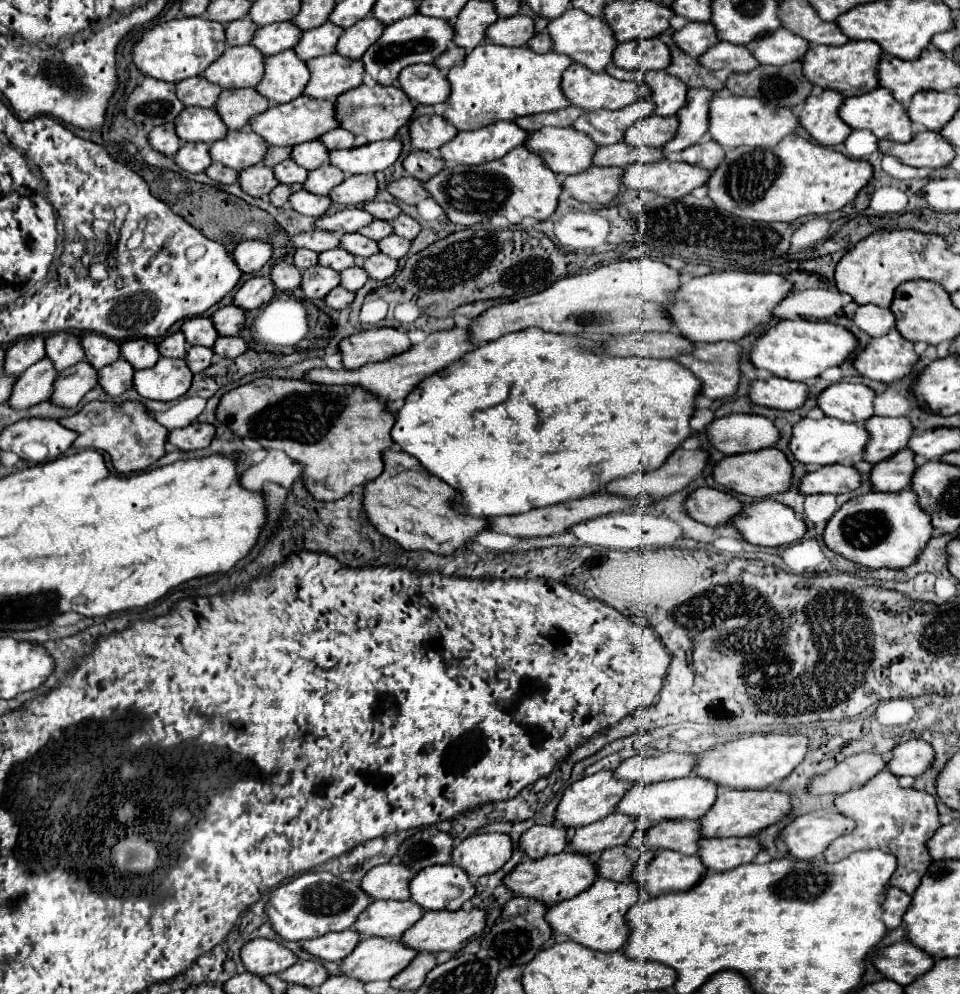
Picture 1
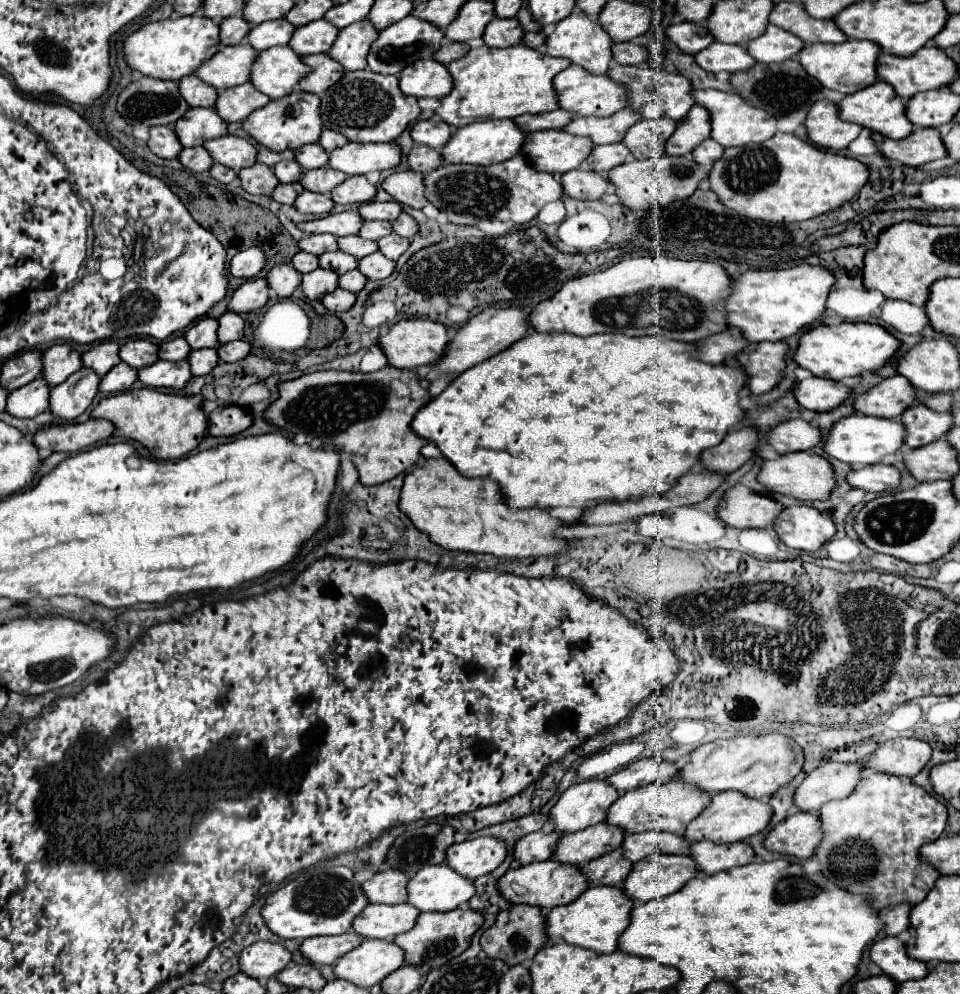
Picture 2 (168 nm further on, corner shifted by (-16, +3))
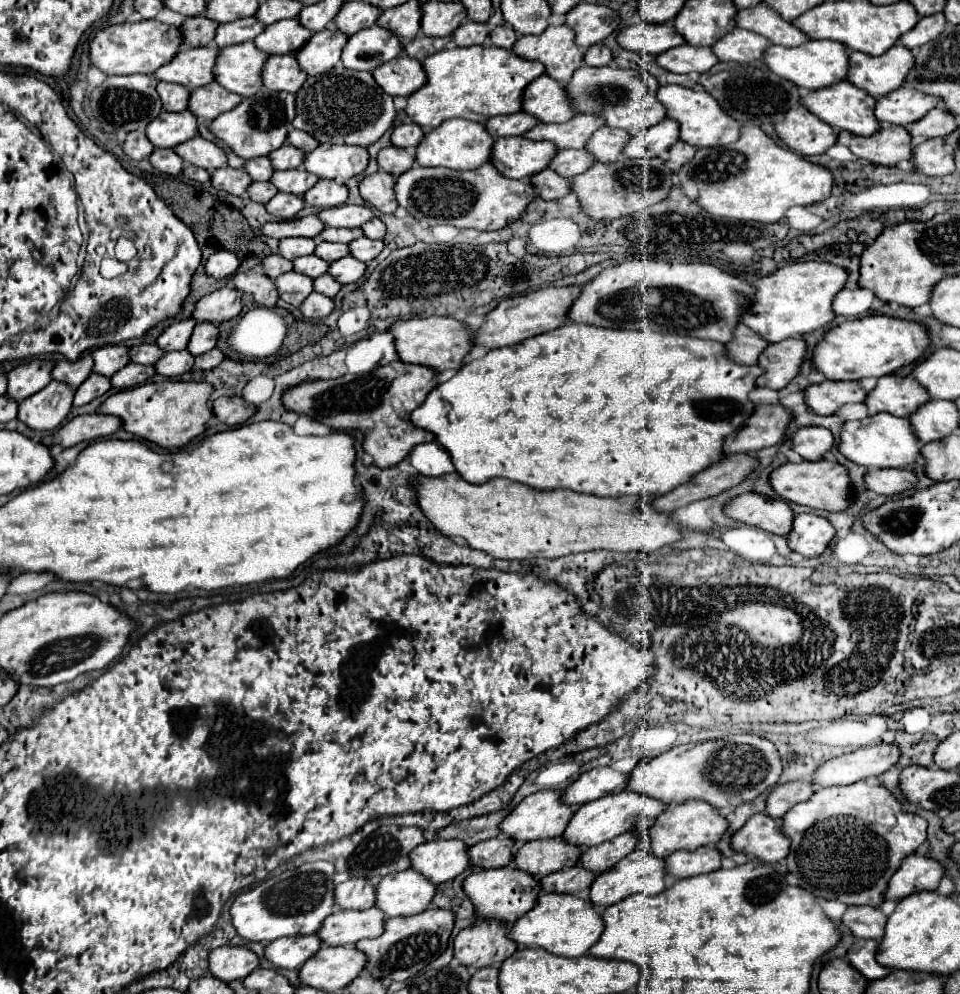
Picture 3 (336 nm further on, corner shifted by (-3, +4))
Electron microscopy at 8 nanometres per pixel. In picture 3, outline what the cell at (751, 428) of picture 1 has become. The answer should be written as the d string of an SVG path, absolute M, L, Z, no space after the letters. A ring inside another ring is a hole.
M801 427L791 435L793 449L807 461L823 459L835 445L835 437L825 427Z

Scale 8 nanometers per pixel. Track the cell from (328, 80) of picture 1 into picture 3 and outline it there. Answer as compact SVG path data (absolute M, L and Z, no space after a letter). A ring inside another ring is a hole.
M275 55L265 61L263 67L263 87L271 91L297 93L305 83L307 75L301 71L295 55Z

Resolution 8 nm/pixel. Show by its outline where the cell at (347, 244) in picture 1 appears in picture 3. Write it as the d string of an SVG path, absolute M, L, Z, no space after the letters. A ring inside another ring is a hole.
M323 241L323 243L319 243L319 245L315 247L315 255L317 255L317 257L323 257L323 259L329 261L329 263L333 263L333 261L349 255L349 247L347 247L345 243L325 243L325 241Z

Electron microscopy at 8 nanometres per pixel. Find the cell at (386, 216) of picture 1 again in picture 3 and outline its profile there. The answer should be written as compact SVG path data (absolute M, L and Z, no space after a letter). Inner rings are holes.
M339 205L319 211L317 217L325 223L325 227L357 227L373 219L373 213L365 205ZM353 221L363 221L363 223L353 223Z

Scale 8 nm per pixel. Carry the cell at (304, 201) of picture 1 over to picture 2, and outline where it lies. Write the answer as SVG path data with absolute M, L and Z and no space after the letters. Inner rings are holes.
M304 190L304 192L296 198L294 206L296 206L300 212L304 212L304 214L326 216L326 214L334 208L334 202L332 202L330 196L324 196L324 194L316 194L316 192Z

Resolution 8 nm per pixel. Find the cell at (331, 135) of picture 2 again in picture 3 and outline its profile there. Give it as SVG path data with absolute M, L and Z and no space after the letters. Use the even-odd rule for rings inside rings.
M289 129L289 133L287 133L287 143L299 147L299 149L305 151L305 153L313 151L313 149L319 145L311 135L307 135L307 133L299 131L299 129Z

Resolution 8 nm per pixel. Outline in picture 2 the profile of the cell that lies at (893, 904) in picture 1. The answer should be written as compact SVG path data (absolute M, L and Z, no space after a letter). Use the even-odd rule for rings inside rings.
M896 904L888 910L880 910L880 918L886 922L886 934L898 936L902 930L908 930L908 918L910 918L910 904Z

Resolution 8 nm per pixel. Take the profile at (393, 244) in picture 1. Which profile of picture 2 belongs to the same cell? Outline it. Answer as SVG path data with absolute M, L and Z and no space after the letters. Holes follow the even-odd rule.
M390 234L390 236L384 236L378 240L378 246L380 246L380 252L390 258L390 260L398 260L410 246L410 240L408 238L400 238L398 234Z

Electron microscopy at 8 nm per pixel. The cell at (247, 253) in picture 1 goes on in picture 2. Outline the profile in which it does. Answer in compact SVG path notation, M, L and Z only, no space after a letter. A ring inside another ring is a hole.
M252 246L238 252L230 260L230 274L240 276L240 278L256 278L264 266L266 266L264 250L260 250L258 246Z

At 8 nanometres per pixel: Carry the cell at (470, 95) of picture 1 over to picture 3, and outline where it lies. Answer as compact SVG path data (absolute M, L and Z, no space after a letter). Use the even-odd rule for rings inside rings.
M489 43L443 49L427 57L427 61L423 61L423 69L427 73L427 83L407 97L405 113L425 131L435 129L441 125L441 121L453 117L485 123L495 115L517 113L521 107L519 99L523 89L529 85L529 81L545 73L541 63L521 59L513 51Z

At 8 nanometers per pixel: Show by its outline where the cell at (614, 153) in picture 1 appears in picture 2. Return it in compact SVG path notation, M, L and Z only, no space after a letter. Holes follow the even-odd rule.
M622 142L620 144L596 146L596 150L592 150L592 154L588 158L588 166L600 174L608 174L612 168L624 164L626 158L630 158L630 154Z

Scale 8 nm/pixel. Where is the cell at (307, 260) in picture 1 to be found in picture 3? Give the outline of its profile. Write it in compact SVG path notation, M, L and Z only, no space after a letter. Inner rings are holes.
M269 255L269 257L265 257L261 261L261 267L263 267L263 273L267 277L273 277L273 279L279 277L279 275L283 275L283 273L287 273L287 271L293 271L293 263L287 261L281 255Z

